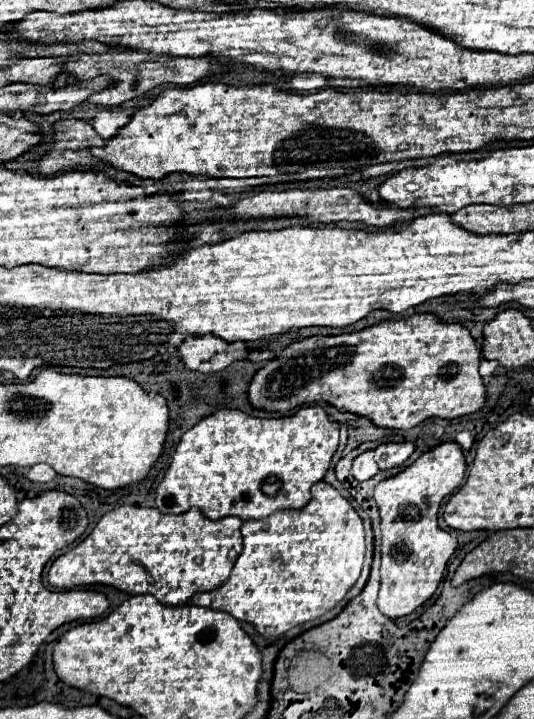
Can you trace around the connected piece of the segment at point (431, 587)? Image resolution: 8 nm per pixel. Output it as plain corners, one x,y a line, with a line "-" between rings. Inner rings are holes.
445,441
423,453
413,465
375,487
381,513
381,589
377,607
389,619
405,617
421,607
439,587
457,539
439,529
437,513
443,497
451,495
465,477
465,457
455,441

